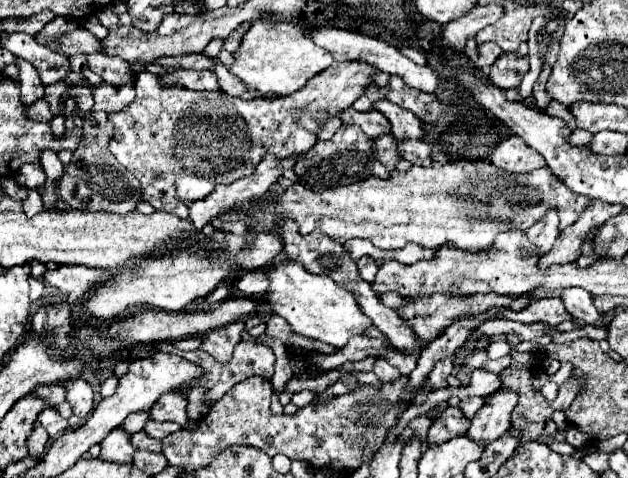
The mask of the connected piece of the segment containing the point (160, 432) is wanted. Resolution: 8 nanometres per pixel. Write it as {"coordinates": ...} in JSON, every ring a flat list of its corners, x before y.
{"coordinates":[[149,418,147,424,145,424,145,428,143,428,143,432,147,432,151,438,161,440,161,438,165,438,167,434,171,434,171,432,175,432,175,430,179,430,179,428,181,428,181,426,175,426,173,422,157,422,157,420]]}

